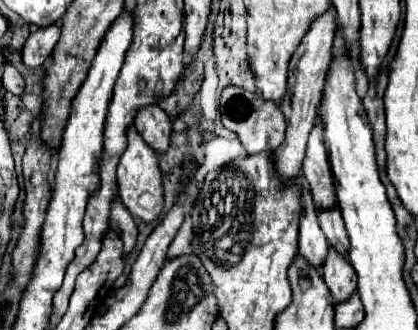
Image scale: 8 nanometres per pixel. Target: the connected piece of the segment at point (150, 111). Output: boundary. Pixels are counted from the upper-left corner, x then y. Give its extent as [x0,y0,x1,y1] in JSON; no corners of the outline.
[134,106,172,154]

